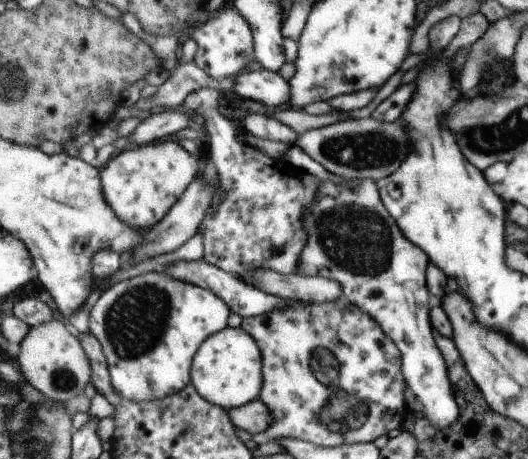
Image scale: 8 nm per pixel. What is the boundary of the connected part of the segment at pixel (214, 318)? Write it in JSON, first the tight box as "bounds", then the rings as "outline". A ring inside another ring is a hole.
{"bounds":[90,268,230,402],"outline":[[[156,268],[149,273],[145,273],[145,275],[139,275],[120,282],[105,290],[100,301],[90,311],[90,333],[101,343],[103,352],[106,356],[106,361],[109,365],[112,387],[116,395],[128,401],[147,402],[163,400],[173,393],[182,391],[190,384],[190,364],[193,360],[193,355],[195,355],[195,351],[197,351],[199,345],[207,339],[207,337],[210,337],[213,333],[227,327],[229,311],[230,309],[226,306],[226,303],[211,290],[204,289],[201,286],[195,286],[191,282],[183,282],[177,278],[170,277],[169,274],[164,274],[161,268]]]}

